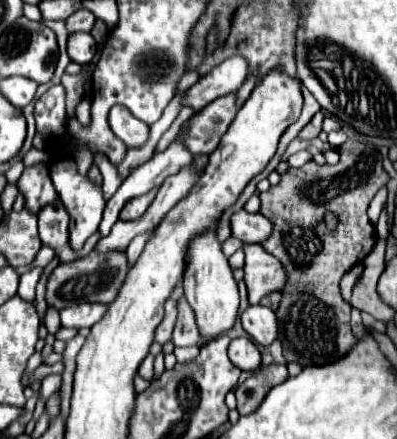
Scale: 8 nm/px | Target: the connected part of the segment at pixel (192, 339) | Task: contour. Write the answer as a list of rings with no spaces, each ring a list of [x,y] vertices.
[[[186,297],[178,299],[178,319],[172,333],[172,343],[176,347],[198,343],[198,325],[194,321],[194,313],[190,311],[190,303],[186,301]]]

